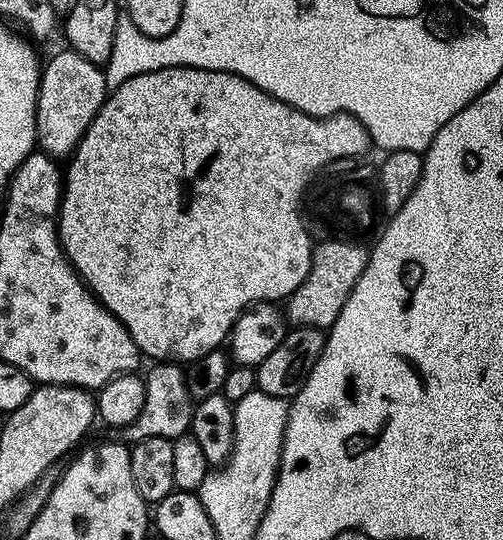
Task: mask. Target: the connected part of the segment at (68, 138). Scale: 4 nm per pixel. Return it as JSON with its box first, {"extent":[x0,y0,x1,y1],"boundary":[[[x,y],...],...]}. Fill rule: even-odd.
{"extent":[37,47,107,159],"boundary":[[[70,47],[63,49],[49,62],[44,62],[41,86],[37,88],[37,145],[40,152],[54,159],[68,158],[72,154],[107,96],[104,68],[88,62]]]}

